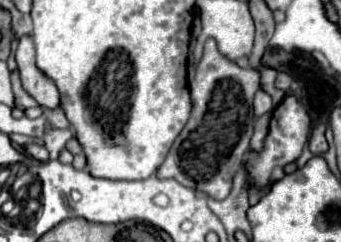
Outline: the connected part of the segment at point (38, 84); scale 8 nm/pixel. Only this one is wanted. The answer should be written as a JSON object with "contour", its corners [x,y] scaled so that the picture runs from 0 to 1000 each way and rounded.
{"contour":[[[65,153],[53,169],[53,202],[47,202],[47,260],[53,260],[53,293],[59,293],[59,335],[65,360],[82,376],[82,393],[94,393],[106,409],[106,426],[129,450],[164,450],[176,434],[176,401],[170,401],[170,368],[164,351],[106,277],[100,252],[100,178],[88,153]]]}

